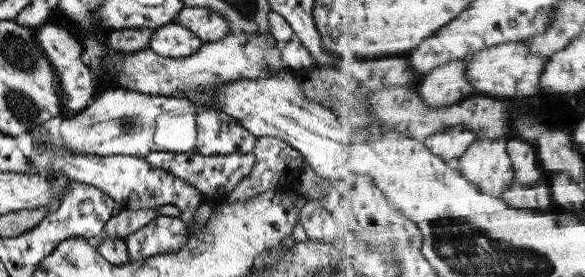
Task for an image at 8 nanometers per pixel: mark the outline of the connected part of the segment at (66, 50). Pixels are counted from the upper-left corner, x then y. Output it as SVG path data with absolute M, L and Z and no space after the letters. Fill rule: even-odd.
M45 23L34 29L34 39L57 74L61 90L67 95L67 99L61 103L63 113L74 116L87 109L94 99L96 85L90 68L82 62L83 48L76 39L76 32L72 34L65 23Z

